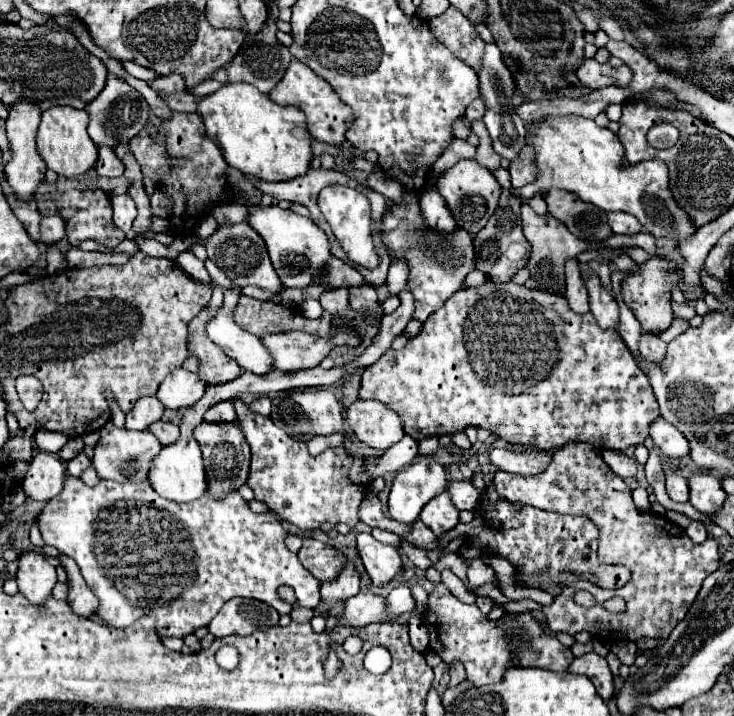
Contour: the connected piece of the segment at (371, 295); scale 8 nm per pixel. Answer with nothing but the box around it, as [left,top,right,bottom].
[349,285,377,311]

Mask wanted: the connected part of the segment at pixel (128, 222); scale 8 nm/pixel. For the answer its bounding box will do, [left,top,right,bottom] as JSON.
[111,195,137,229]

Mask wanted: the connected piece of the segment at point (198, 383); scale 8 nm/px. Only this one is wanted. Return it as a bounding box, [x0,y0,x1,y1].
[157,369,207,409]

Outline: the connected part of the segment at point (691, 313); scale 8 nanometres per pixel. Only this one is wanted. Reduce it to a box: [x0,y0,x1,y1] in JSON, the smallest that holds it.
[671,300,696,320]

